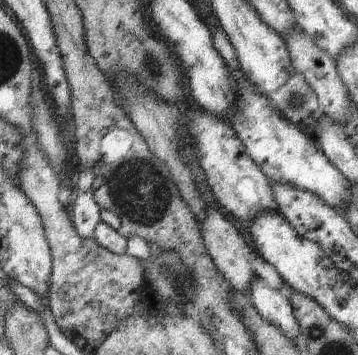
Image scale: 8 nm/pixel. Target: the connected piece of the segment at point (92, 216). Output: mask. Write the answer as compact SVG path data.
M81 169L78 187L74 192L72 223L81 238L92 238L100 219L101 207L95 202L95 190L92 187L96 179L92 170Z

